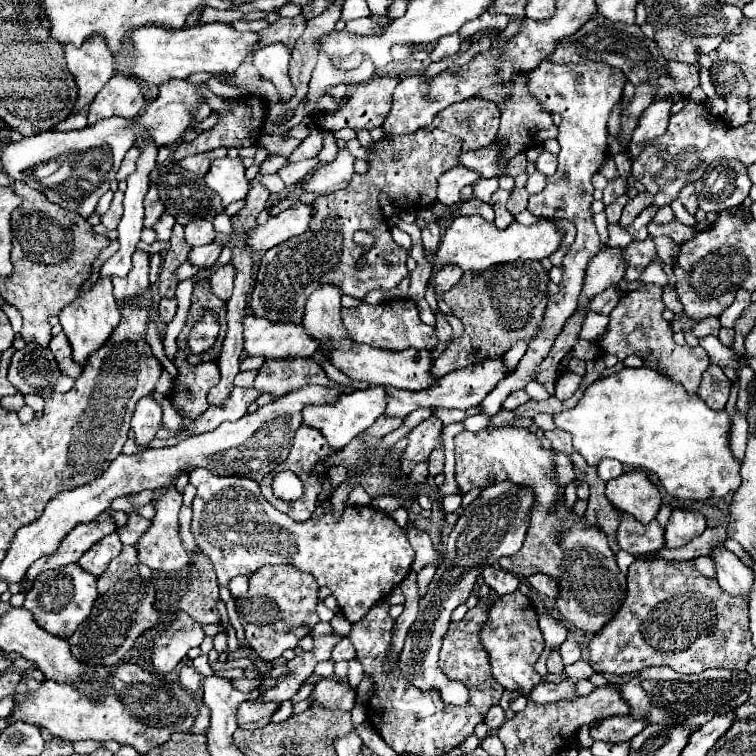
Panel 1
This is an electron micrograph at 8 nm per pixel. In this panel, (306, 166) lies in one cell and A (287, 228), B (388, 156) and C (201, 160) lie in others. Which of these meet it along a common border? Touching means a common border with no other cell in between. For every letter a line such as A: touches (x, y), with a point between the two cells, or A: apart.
A: apart
B: apart
C: apart

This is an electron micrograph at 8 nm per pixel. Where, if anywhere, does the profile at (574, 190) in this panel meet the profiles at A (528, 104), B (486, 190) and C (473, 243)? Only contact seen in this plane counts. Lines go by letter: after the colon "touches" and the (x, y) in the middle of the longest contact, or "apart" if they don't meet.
A: touches (534, 97)
B: apart
C: touches (548, 217)

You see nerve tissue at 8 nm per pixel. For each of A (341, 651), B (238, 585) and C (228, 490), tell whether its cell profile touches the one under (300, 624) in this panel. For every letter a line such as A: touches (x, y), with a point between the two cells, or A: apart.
A: apart
B: touches (246, 589)
C: touches (289, 565)

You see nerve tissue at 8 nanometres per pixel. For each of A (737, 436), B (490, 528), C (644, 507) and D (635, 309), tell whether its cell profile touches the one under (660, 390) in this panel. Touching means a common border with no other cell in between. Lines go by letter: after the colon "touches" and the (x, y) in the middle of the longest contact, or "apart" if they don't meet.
A: touches (729, 443)
B: apart
C: touches (640, 469)
D: touches (674, 381)

